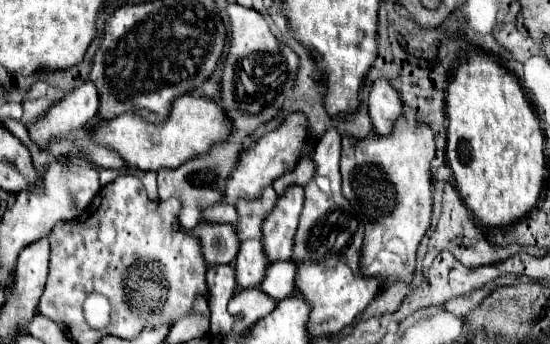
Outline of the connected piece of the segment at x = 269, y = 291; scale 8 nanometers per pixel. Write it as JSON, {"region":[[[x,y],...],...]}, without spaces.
{"region":[[[272,262],[270,270],[266,270],[266,278],[262,278],[258,288],[278,302],[294,292],[294,276],[296,276],[294,262]]]}

